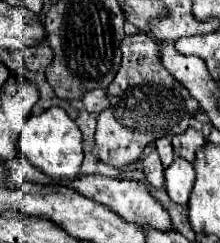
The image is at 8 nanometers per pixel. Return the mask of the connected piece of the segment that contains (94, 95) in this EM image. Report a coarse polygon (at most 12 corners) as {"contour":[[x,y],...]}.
{"contour":[[106,88],[84,96],[84,108],[98,114],[108,108]]}

